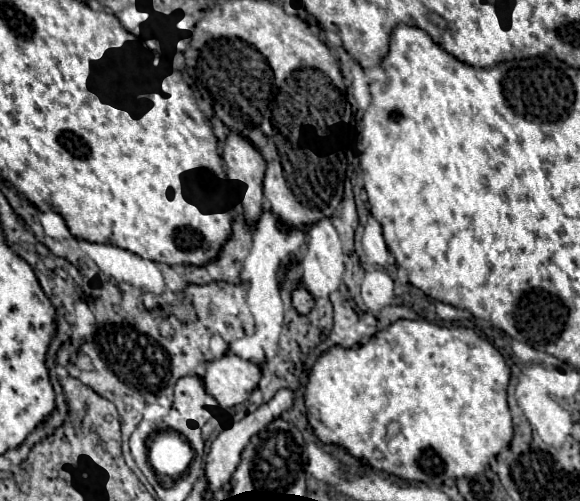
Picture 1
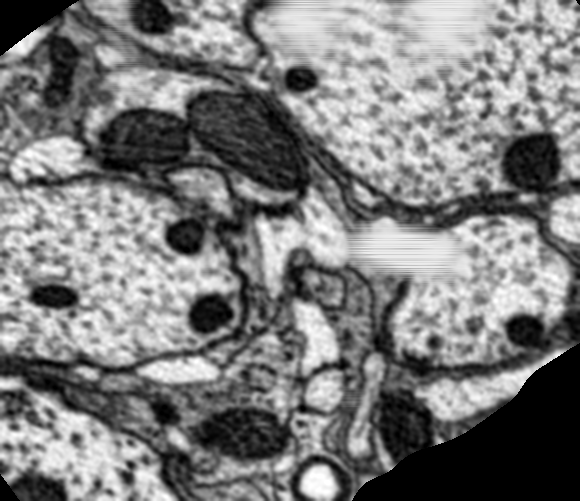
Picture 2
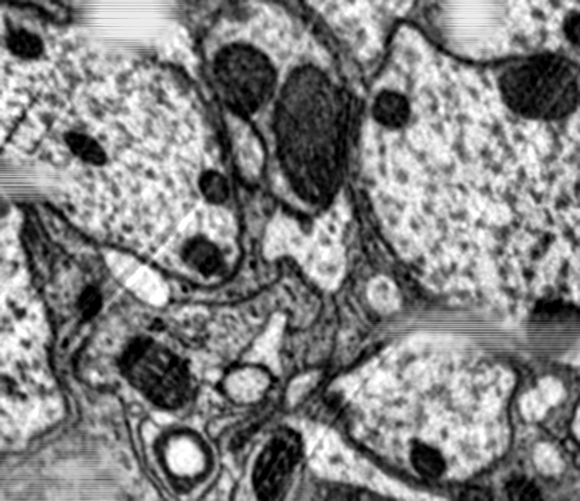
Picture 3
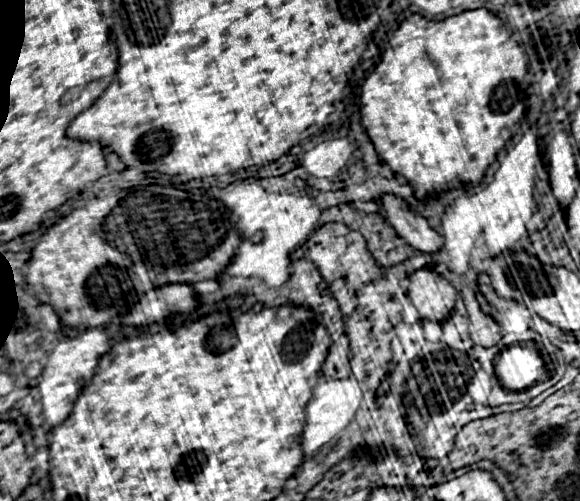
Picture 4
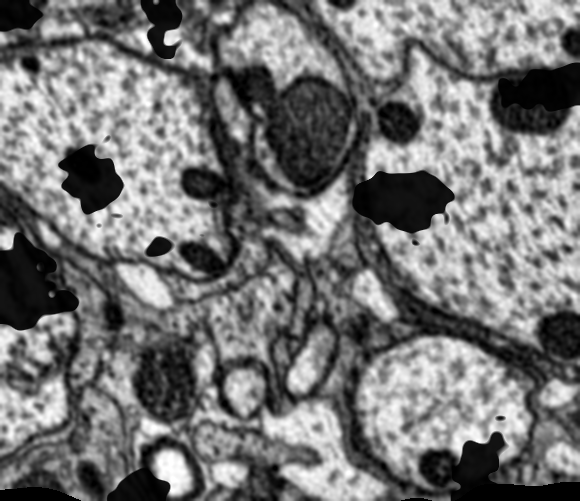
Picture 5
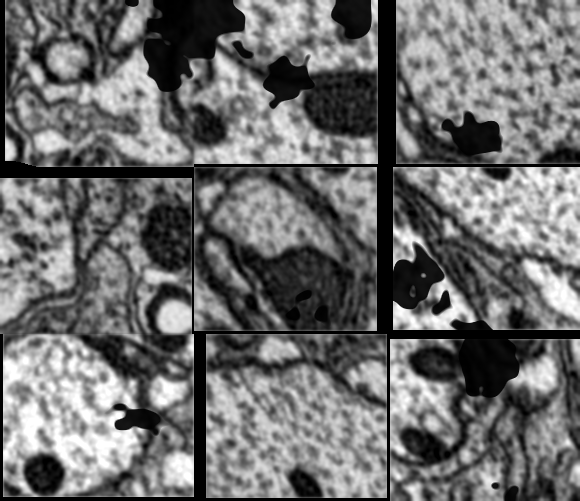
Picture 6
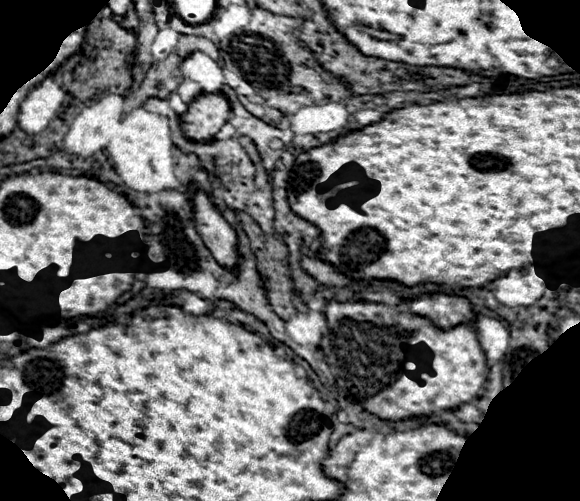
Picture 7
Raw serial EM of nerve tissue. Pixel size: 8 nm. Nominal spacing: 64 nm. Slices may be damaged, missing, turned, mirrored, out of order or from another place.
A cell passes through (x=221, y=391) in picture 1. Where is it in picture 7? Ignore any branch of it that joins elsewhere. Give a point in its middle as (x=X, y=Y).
(x=207, y=113)

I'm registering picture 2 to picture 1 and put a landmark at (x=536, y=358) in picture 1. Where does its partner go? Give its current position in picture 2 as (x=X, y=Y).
(x=544, y=195)

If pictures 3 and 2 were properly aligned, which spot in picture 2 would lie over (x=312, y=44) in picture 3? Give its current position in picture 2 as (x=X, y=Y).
(x=193, y=81)

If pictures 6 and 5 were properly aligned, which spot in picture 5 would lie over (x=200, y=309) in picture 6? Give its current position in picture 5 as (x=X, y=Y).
(x=194, y=152)

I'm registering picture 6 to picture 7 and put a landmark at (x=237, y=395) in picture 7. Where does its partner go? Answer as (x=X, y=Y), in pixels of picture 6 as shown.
(x=446, y=44)

